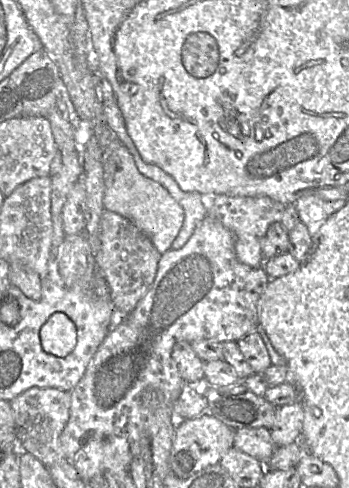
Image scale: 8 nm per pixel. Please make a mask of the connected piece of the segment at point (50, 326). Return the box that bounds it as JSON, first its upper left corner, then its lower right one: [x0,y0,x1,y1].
[40,312,77,358]

